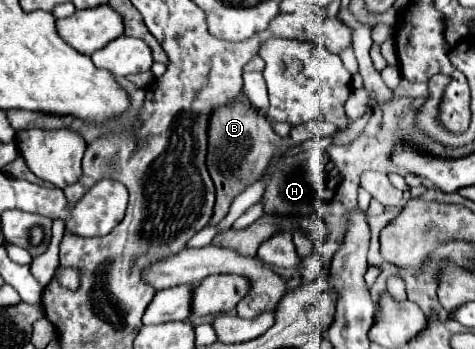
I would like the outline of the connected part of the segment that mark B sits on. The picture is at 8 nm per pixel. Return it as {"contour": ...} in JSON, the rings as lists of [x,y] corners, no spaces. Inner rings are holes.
{"contour":[[[240,94],[232,106],[218,110],[210,118],[210,128],[208,128],[208,140],[210,140],[208,168],[210,168],[210,176],[214,180],[214,186],[216,186],[216,206],[214,206],[214,214],[210,218],[210,224],[218,224],[220,220],[224,220],[232,200],[246,186],[256,182],[262,176],[262,172],[266,172],[268,162],[272,158],[282,154],[284,150],[296,146],[296,140],[300,144],[300,142],[306,142],[308,138],[332,136],[334,132],[336,132],[336,126],[332,122],[322,122],[322,118],[316,118],[314,122],[302,124],[302,126],[298,126],[298,130],[292,130],[292,136],[280,138],[272,130],[268,120],[250,108],[244,94]]]}

